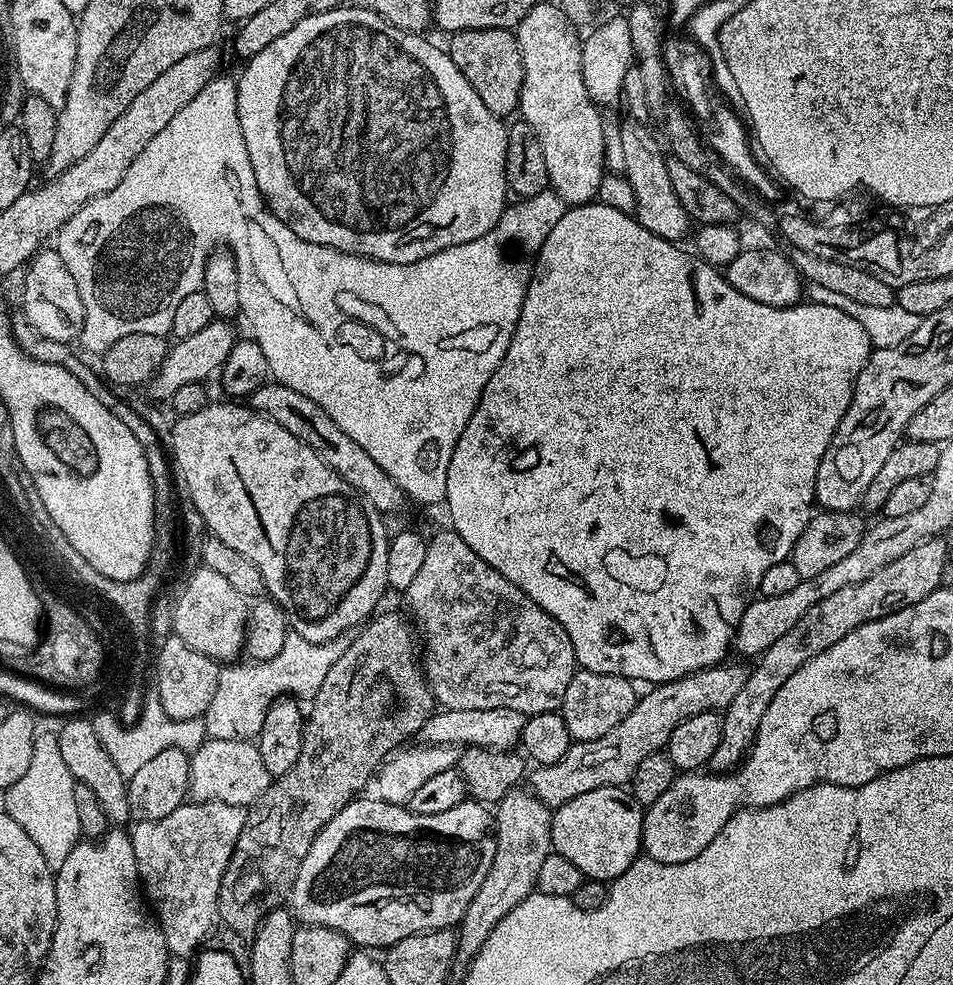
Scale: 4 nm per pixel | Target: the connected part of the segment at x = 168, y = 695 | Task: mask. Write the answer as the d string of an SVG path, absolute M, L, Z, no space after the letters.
M168 634L164 640L164 649L155 653L156 692L162 710L175 720L198 720L205 715L210 700L217 689L221 665L206 654L198 654L198 650L190 650L182 638Z

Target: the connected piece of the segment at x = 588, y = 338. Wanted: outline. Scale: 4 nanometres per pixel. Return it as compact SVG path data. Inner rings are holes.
M578 204L569 207L558 218L558 226L546 234L546 242L542 250L536 256L536 266L532 269L532 277L528 283L528 293L524 299L524 305L520 311L520 317L516 323L516 329L512 335L510 346L506 354L500 360L500 365L494 370L490 382L482 390L482 398L470 418L466 422L466 430L462 430L462 438L458 438L458 446L454 446L454 454L450 458L450 466L446 474L446 509L452 515L451 527L502 578L514 582L518 590L522 590L550 618L557 620L566 630L570 642L576 651L576 663L583 671L597 672L598 674L610 674L621 676L633 682L645 680L645 685L655 686L665 684L671 680L677 680L683 676L689 676L695 672L701 672L704 668L713 668L721 663L724 656L733 647L736 639L736 627L746 610L746 606L752 603L754 597L760 591L762 574L770 570L778 562L789 559L792 547L798 541L799 535L806 529L814 515L815 501L815 476L818 474L818 466L822 456L830 446L830 438L834 438L834 430L838 430L838 422L842 422L842 414L846 414L846 406L850 406L852 387L856 385L856 376L862 370L862 366L868 361L874 349L862 322L850 318L850 314L842 314L842 310L834 310L834 306L822 306L811 302L791 304L788 308L778 306L766 306L766 302L754 302L754 298L746 298L728 280L727 275L720 276L713 265L700 259L691 251L683 252L679 243L658 238L658 234L650 234L646 226L642 226L636 220L635 215L623 212L612 204Z

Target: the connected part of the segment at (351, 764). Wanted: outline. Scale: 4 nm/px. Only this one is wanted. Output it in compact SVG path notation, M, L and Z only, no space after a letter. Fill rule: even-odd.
M388 612L385 616L379 616L380 615L377 615L375 618L367 621L366 627L359 633L361 636L358 637L348 649L345 647L343 651L341 651L340 657L334 662L326 678L323 679L320 692L317 693L315 699L311 701L310 706L312 706L312 709L307 709L306 712L302 754L298 754L298 762L294 762L293 768L290 769L286 775L273 779L271 786L248 808L246 826L242 826L242 834L238 834L238 842L234 846L234 854L226 866L226 874L222 874L222 886L220 887L218 906L216 907L218 928L224 931L220 936L220 942L218 942L219 947L229 952L236 961L247 961L248 953L252 947L252 939L256 936L256 931L260 923L263 922L268 913L281 907L281 905L289 899L292 887L294 886L294 878L302 866L302 858L306 858L306 850L310 850L314 838L323 830L326 826L326 822L330 822L330 818L334 818L334 814L338 814L338 810L342 810L351 800L357 799L357 797L363 793L360 791L362 791L367 784L370 784L373 777L377 775L380 765L389 759L401 746L407 745L409 743L407 740L410 739L411 736L415 737L417 733L419 733L422 725L432 716L434 711L432 691L428 689L428 681L424 678L424 669L418 663L417 637L413 635L413 633L413 637L408 633L409 621L407 619L404 621L396 612Z

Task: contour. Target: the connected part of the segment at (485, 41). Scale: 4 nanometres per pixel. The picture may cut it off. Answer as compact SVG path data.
M486 28L457 32L451 40L452 61L460 67L462 74L466 74L470 86L474 86L486 110L501 118L508 118L511 112L515 113L520 107L520 91L524 77L522 54L515 35L506 28Z

